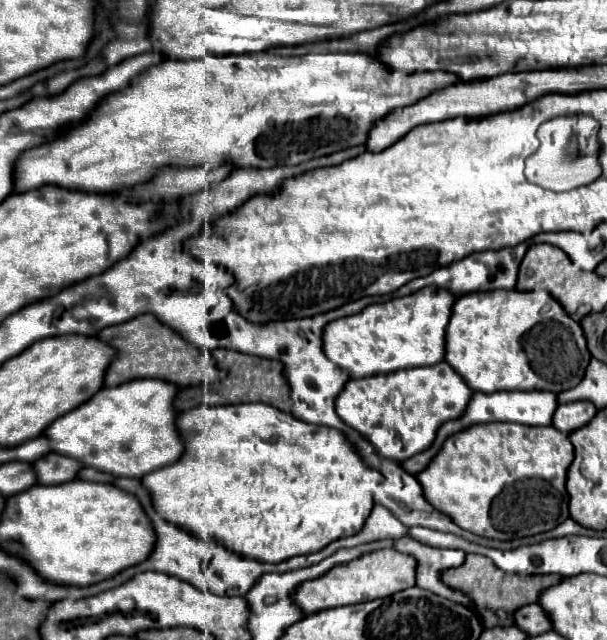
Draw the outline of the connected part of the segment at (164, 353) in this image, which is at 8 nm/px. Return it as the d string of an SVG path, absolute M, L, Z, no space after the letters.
M151 313L139 315L123 325L107 327L99 333L99 339L117 349L117 357L105 375L107 387L119 385L119 383L125 383L131 379L141 379L141 377L165 379L179 387L189 387L201 384L209 385L224 376L224 373L217 369L211 351L195 347L195 355L193 355L193 345L189 341L185 341L179 333L169 329L167 325L159 323L157 317Z

